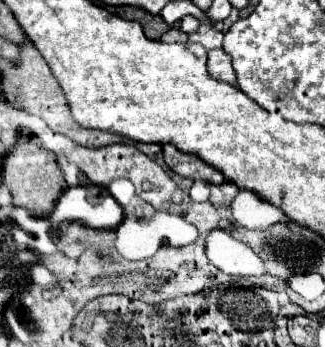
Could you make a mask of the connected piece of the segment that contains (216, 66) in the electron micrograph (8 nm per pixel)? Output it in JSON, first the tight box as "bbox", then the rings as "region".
{"bbox":[208,50,236,84],"region":[[[210,50],[208,52],[208,74],[216,80],[228,82],[228,84],[236,84],[236,74],[232,68],[232,60],[224,50]]]}

